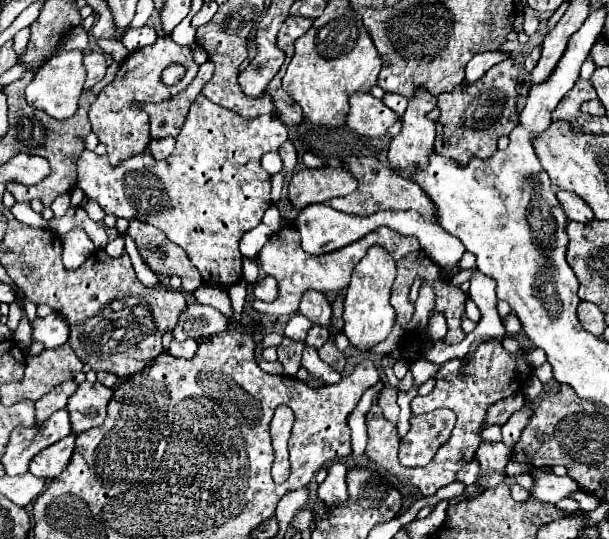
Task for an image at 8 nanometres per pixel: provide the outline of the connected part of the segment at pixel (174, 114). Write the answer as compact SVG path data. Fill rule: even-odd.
M207 60L205 64L199 66L199 72L195 76L195 80L177 96L173 96L173 100L161 102L161 104L147 104L147 114L149 114L149 122L151 122L151 140L153 138L165 138L165 136L177 136L183 120L189 112L191 102L201 94L205 82L213 76L213 64Z

